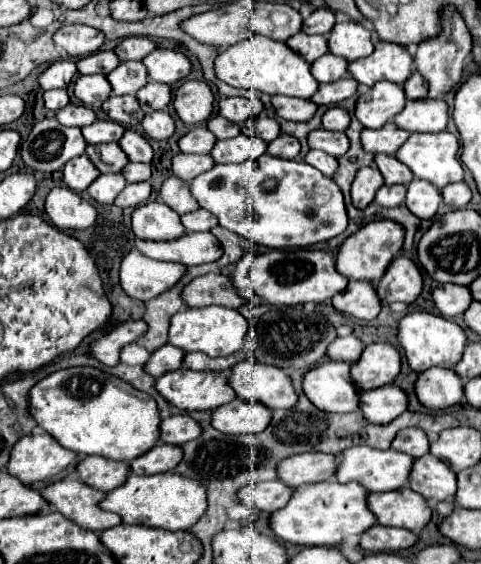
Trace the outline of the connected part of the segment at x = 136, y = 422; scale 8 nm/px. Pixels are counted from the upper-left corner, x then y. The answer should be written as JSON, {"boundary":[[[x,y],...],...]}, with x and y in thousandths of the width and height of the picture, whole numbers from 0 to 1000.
{"boundary":[[[141,651],[83,672],[58,697],[58,736],[133,796],[233,817],[274,817],[328,785],[324,711],[195,651]]]}

